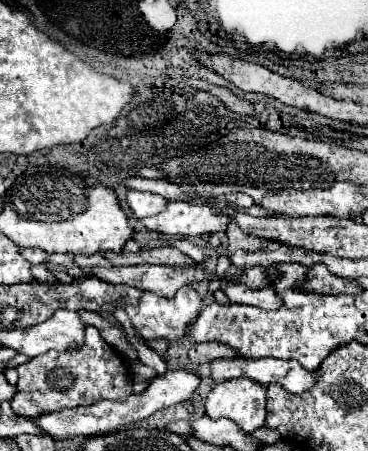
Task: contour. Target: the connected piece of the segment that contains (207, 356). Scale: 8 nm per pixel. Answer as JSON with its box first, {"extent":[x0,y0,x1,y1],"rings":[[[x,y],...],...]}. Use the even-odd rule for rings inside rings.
{"extent":[189,341,237,365],"rings":[[[207,341],[207,343],[199,343],[195,347],[191,347],[189,351],[189,359],[191,363],[199,365],[199,363],[209,363],[213,359],[219,357],[237,357],[235,349],[231,349],[229,345],[223,345],[219,341]]]}

